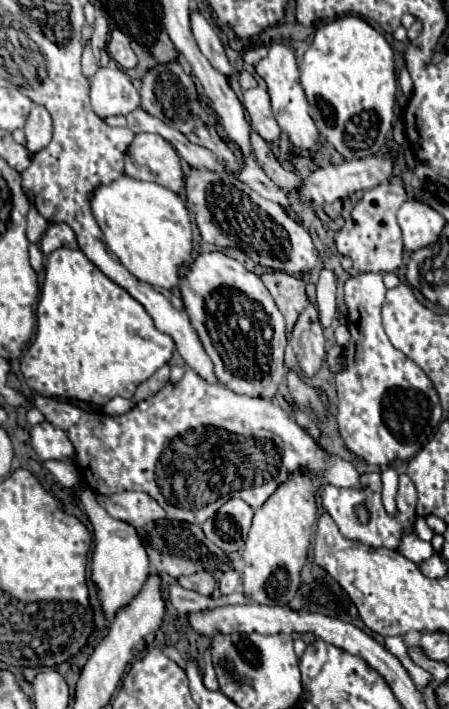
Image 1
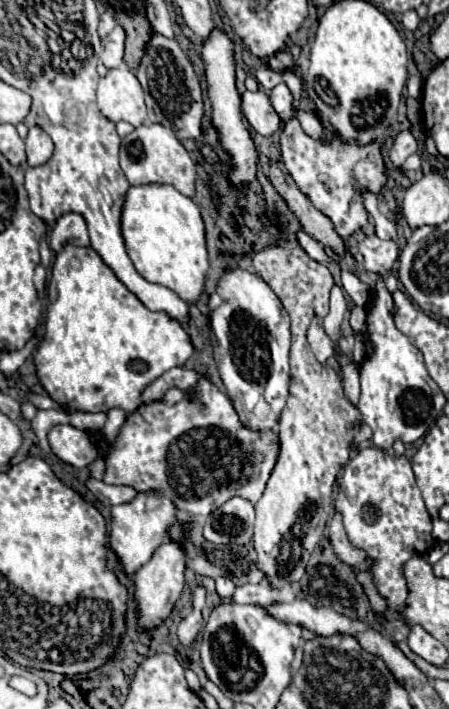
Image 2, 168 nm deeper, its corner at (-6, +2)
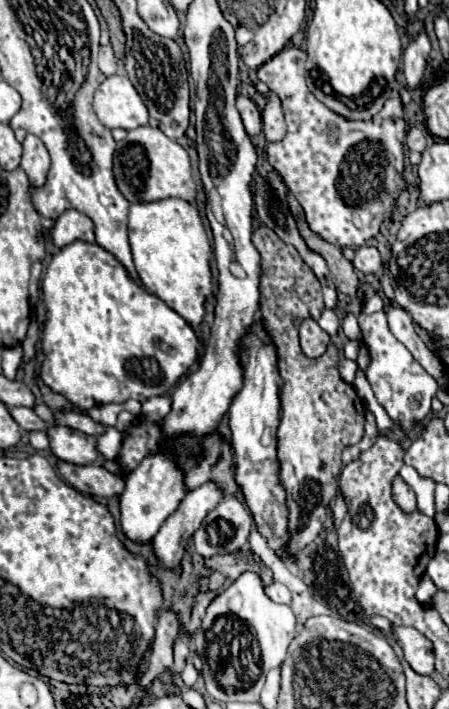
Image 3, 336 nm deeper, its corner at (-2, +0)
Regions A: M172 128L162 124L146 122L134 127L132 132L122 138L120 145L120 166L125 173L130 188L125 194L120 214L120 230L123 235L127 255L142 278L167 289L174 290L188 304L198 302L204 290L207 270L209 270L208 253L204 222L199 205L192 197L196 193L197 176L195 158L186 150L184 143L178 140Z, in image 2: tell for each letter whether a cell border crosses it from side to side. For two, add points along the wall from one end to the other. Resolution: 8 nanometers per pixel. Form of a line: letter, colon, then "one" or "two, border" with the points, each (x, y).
A: two, border (130, 185), (150, 182), (168, 183), (191, 198)

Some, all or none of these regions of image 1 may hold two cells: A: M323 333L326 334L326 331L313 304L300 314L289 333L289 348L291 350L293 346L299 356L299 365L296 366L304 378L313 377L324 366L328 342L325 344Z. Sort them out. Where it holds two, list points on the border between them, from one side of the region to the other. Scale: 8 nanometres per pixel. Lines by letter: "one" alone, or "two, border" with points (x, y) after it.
A: one

